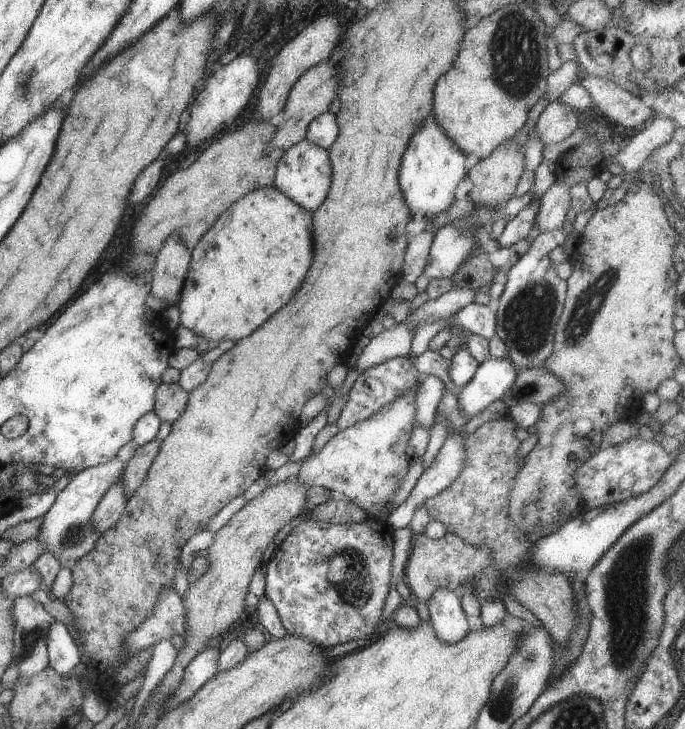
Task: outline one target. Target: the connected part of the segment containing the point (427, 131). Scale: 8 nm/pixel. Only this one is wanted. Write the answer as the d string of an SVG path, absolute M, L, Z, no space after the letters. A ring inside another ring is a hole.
M432 114L431 118L412 135L400 167L399 183L411 218L417 210L425 214L426 219L446 210L454 202L454 190L458 183L467 174L464 169L467 154L455 146Z

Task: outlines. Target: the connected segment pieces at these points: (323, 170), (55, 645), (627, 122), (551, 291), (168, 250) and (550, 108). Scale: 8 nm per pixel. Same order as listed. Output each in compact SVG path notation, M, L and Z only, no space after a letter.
M304 138L299 143L277 156L277 171L274 175L272 186L282 194L290 197L298 206L302 206L308 212L314 212L326 198L328 188L331 186L331 160L329 150L312 144Z
M54 621L50 625L47 637L49 666L59 675L73 675L73 670L80 663L82 649L74 643L68 626L60 621Z
M588 75L580 77L578 83L590 93L597 112L608 116L612 124L620 126L626 136L627 130L644 127L644 121L653 114L646 99L634 96L608 79Z
M562 227L542 231L531 242L529 249L509 268L505 289L499 298L496 310L496 332L508 347L511 363L521 371L538 367L552 352L556 325L567 297L567 281L556 273L556 264L548 254L562 246L568 238Z
M178 231L168 236L157 252L153 272L151 294L173 304L174 296L180 294L184 280L186 280L191 251L181 239Z
M554 99L541 112L535 128L546 145L559 144L578 128L581 112Z

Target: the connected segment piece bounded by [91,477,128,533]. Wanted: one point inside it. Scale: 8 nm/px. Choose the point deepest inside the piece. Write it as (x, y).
(111, 506)

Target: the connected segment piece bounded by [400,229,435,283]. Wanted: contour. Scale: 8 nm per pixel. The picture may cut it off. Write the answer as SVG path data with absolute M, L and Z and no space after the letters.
M424 230L415 236L408 244L403 260L400 280L415 283L423 273L435 233Z

